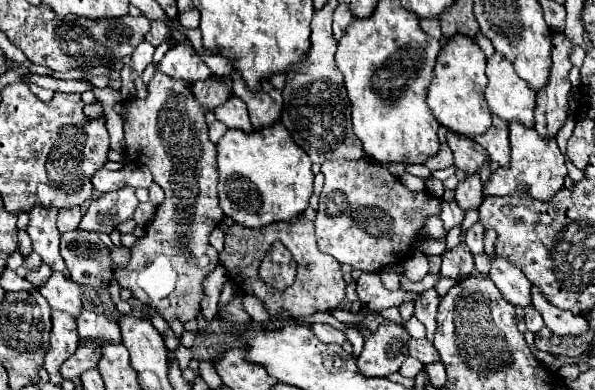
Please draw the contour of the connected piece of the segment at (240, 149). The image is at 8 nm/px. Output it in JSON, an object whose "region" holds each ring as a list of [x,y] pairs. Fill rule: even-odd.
{"region":[[[278,121],[278,125],[268,125],[266,129],[256,129],[252,133],[242,133],[242,129],[228,129],[226,135],[216,145],[218,151],[218,195],[220,207],[226,217],[234,219],[244,227],[262,227],[276,221],[292,221],[304,213],[312,195],[312,161],[306,153],[294,145],[288,129]]]}

